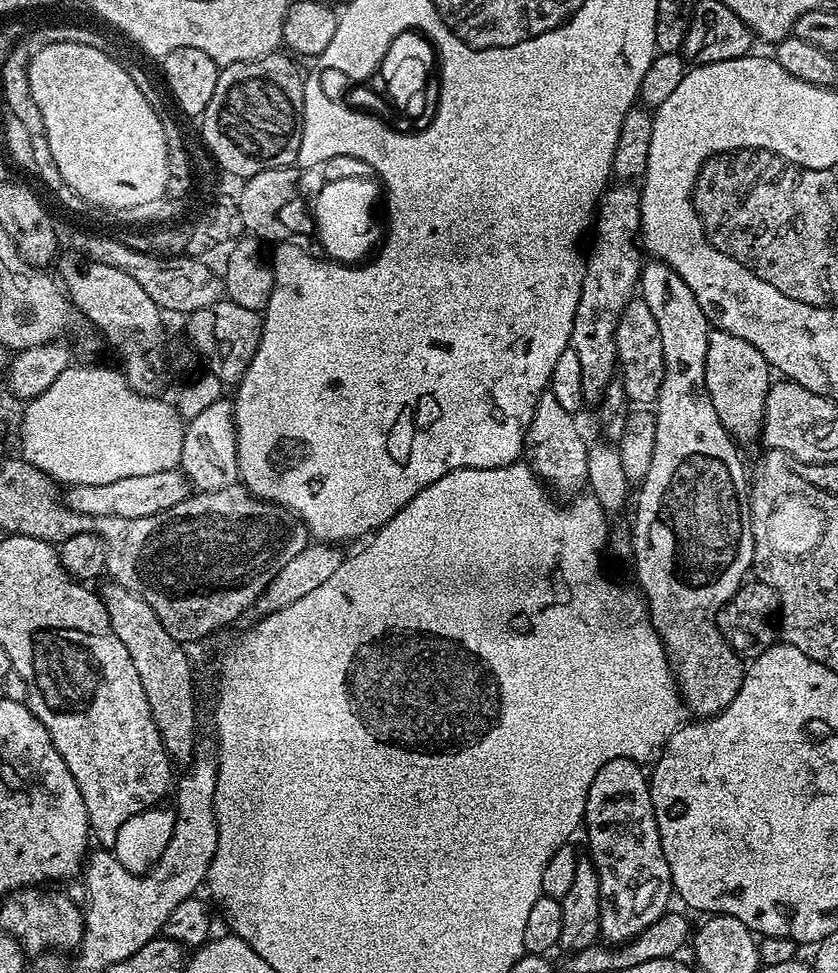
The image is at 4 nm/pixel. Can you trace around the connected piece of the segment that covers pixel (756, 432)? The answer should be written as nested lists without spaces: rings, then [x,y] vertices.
[[[716,330],[708,337],[704,366],[704,388],[710,394],[710,402],[714,402],[720,425],[728,431],[733,441],[759,441],[764,431],[764,407],[770,387],[768,359],[754,346],[750,346],[750,342],[729,332]]]

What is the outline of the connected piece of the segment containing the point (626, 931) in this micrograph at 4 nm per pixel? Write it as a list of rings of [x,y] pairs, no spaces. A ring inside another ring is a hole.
[[[614,758],[594,774],[584,807],[583,831],[588,831],[586,855],[592,861],[600,883],[600,936],[609,945],[619,946],[628,943],[642,930],[654,926],[658,918],[669,911],[668,899],[673,899],[672,875],[662,850],[658,834],[658,822],[654,818],[652,790],[649,777],[639,763],[630,758]]]

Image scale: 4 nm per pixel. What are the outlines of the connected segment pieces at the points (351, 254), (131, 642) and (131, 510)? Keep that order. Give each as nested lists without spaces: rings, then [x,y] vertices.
[[[358,176],[338,178],[326,183],[317,194],[312,210],[313,227],[329,259],[354,264],[365,259],[365,255],[377,247],[382,232],[374,220],[374,210],[382,190],[379,183],[372,180]]]
[[[107,582],[98,588],[98,595],[106,606],[106,614],[110,618],[110,626],[114,634],[126,646],[126,651],[134,661],[134,667],[138,670],[138,679],[142,681],[142,690],[146,690],[146,702],[150,702],[150,714],[154,718],[154,726],[158,726],[158,734],[162,738],[162,746],[166,750],[168,759],[176,766],[187,766],[192,763],[197,755],[196,749],[196,688],[192,685],[192,664],[184,653],[185,645],[179,640],[170,638],[166,626],[158,622],[158,614],[146,606],[140,598],[126,586],[115,582]]]
[[[179,467],[170,470],[158,470],[158,474],[134,474],[131,478],[118,478],[118,482],[102,482],[98,486],[89,484],[73,484],[63,493],[62,502],[79,516],[118,516],[120,518],[150,518],[150,514],[158,514],[162,510],[170,510],[170,506],[178,506],[178,502],[188,499],[190,483]]]

